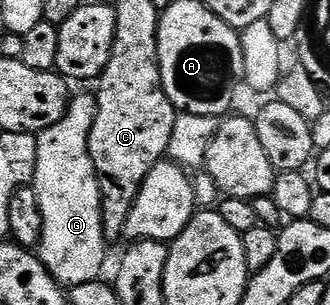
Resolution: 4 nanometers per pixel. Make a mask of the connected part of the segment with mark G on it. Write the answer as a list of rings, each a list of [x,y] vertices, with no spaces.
[[[90,92],[80,93],[71,98],[66,115],[54,123],[54,127],[43,129],[38,134],[38,159],[32,176],[31,188],[38,195],[38,207],[42,207],[42,235],[38,246],[40,262],[61,287],[71,287],[78,283],[90,283],[101,280],[104,269],[104,224],[100,206],[100,188],[96,178],[96,168],[90,159],[88,136],[94,127],[96,118],[96,99]]]

